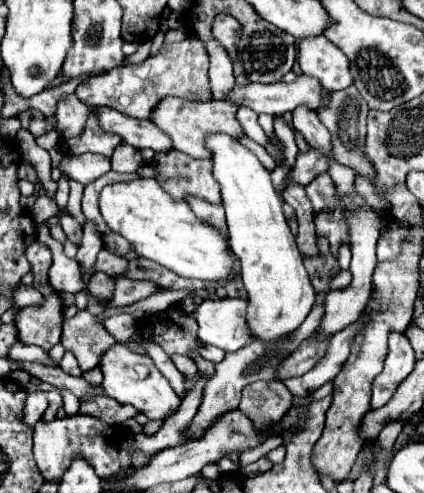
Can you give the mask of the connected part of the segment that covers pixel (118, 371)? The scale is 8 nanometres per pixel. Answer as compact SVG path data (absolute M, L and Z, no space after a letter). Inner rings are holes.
M120 343L110 347L102 355L100 369L104 373L104 381L100 385L104 389L104 393L108 397L116 399L118 403L128 403L128 405L136 407L150 421L168 419L172 413L178 411L178 405L182 403L178 393L174 393L174 389L170 387L166 377L162 377L162 373L158 373L158 369L154 367L154 363L152 363L152 359L148 355L134 353L134 351L130 351L128 347L124 347Z

